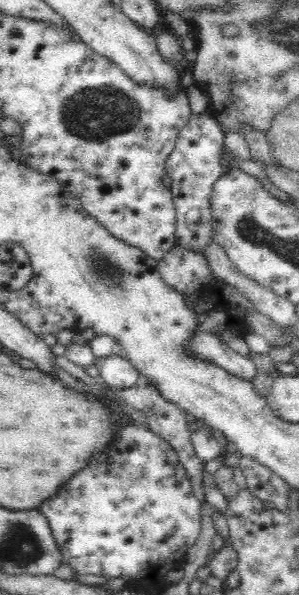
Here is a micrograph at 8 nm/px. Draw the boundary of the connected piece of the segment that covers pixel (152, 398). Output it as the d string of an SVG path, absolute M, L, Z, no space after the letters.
M98 377L97 380L104 385L103 390L116 393L120 400L130 404L137 410L141 410L141 413L147 417L148 429L152 430L155 434L158 434L167 442L171 443L171 446L178 454L180 463L186 468L186 474L192 482L193 492L199 499L200 505L202 505L202 502L206 502L204 490L202 489L202 474L203 471L205 471L206 462L201 460L194 451L194 446L192 445L190 439L191 433L189 432L189 429L187 429L187 420L189 419L187 412L181 410L175 403L172 403L170 400L165 399L165 397L163 397L157 391L157 388L155 388L153 385L150 385L149 383L145 384L141 382L132 388L113 389L113 387L107 387L107 385L103 383L103 379Z

